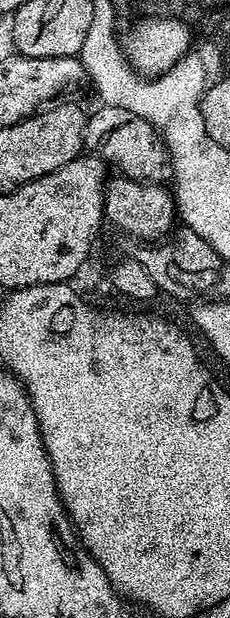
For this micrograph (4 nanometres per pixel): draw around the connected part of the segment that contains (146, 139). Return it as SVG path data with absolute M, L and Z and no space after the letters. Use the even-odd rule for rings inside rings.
M109 104L97 107L97 112L94 111L89 115L86 122L86 134L84 135L84 147L91 155L99 156L101 160L107 162L109 165L116 164L116 172L130 177L131 180L143 180L145 182L164 182L169 179L170 176L170 157L168 155L167 147L158 135L155 128L146 118L138 118L138 114L134 114L130 110L122 110L118 106L110 106Z

